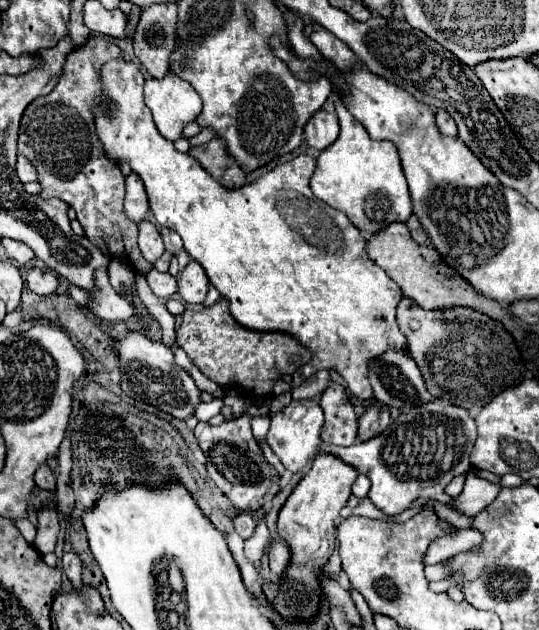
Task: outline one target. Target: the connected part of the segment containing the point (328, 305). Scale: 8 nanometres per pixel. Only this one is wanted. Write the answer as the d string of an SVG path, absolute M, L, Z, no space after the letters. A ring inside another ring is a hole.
M123 58L109 60L101 68L105 104L93 106L93 116L105 156L117 166L127 164L141 178L157 222L183 238L185 252L203 266L209 282L229 300L231 316L241 326L251 330L281 330L313 350L309 364L293 374L293 386L299 386L313 372L335 368L355 396L363 400L373 398L367 380L367 362L383 354L387 346L405 346L405 336L395 322L395 308L403 292L385 270L369 260L361 230L353 226L345 214L315 198L311 192L309 178L315 170L315 158L299 154L259 176L257 182L243 184L241 188L221 188L213 176L205 174L205 168L201 168L193 156L177 152L173 142L157 132L151 112L143 102L143 82L145 78L139 66Z

